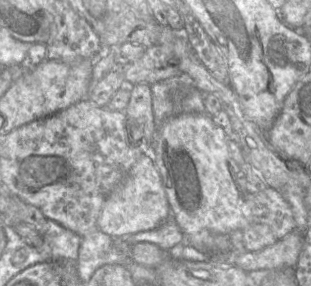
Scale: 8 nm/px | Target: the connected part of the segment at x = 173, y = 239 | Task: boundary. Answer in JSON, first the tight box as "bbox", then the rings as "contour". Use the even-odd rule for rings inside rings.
{"bbox":[125,217,185,251],"contour":[[[170,217],[157,228],[132,234],[126,237],[125,240],[129,245],[147,242],[159,246],[164,251],[169,251],[177,244],[184,242],[185,238],[185,234]]]}

